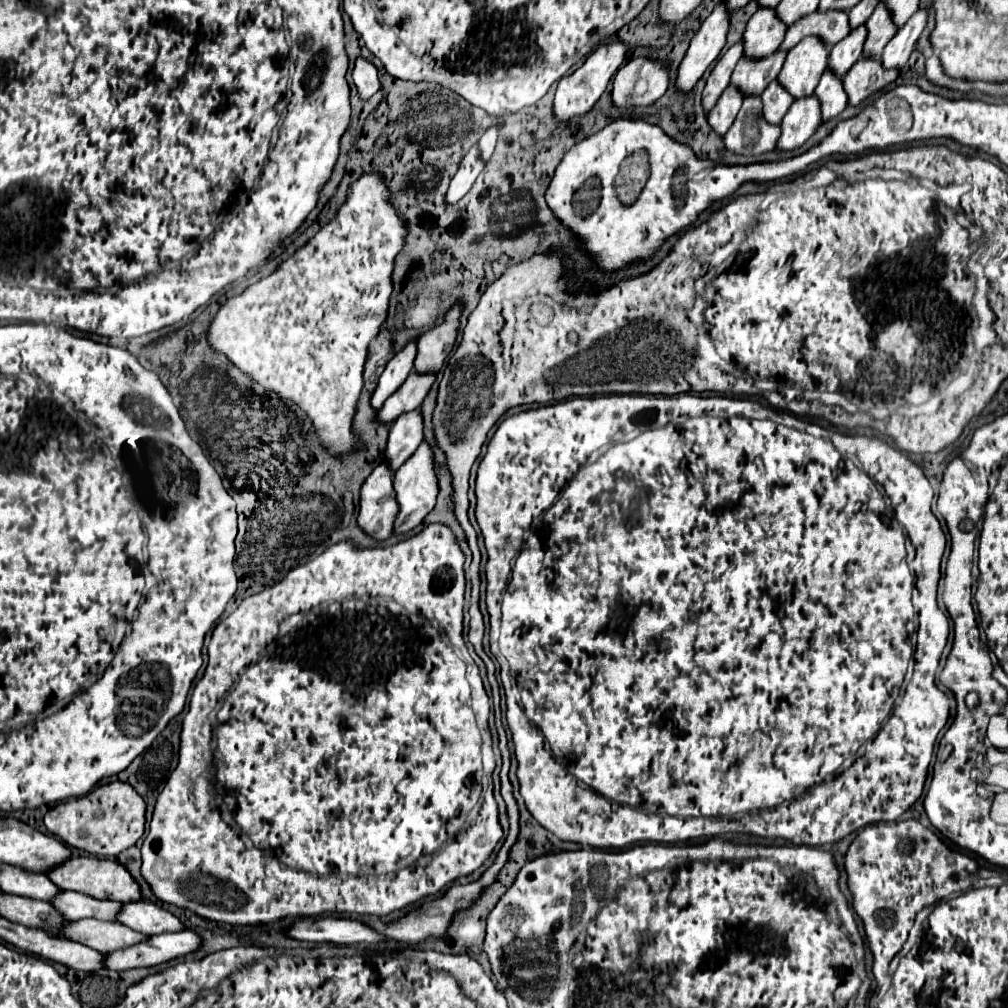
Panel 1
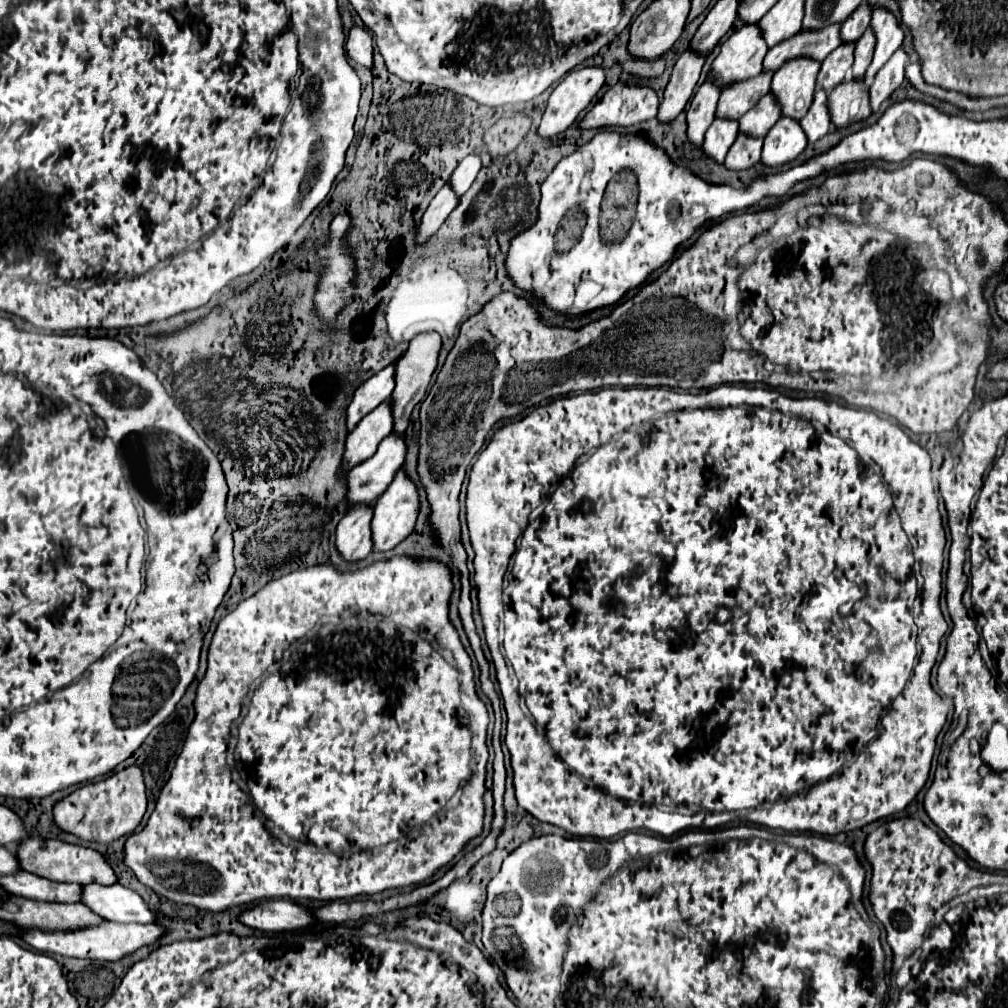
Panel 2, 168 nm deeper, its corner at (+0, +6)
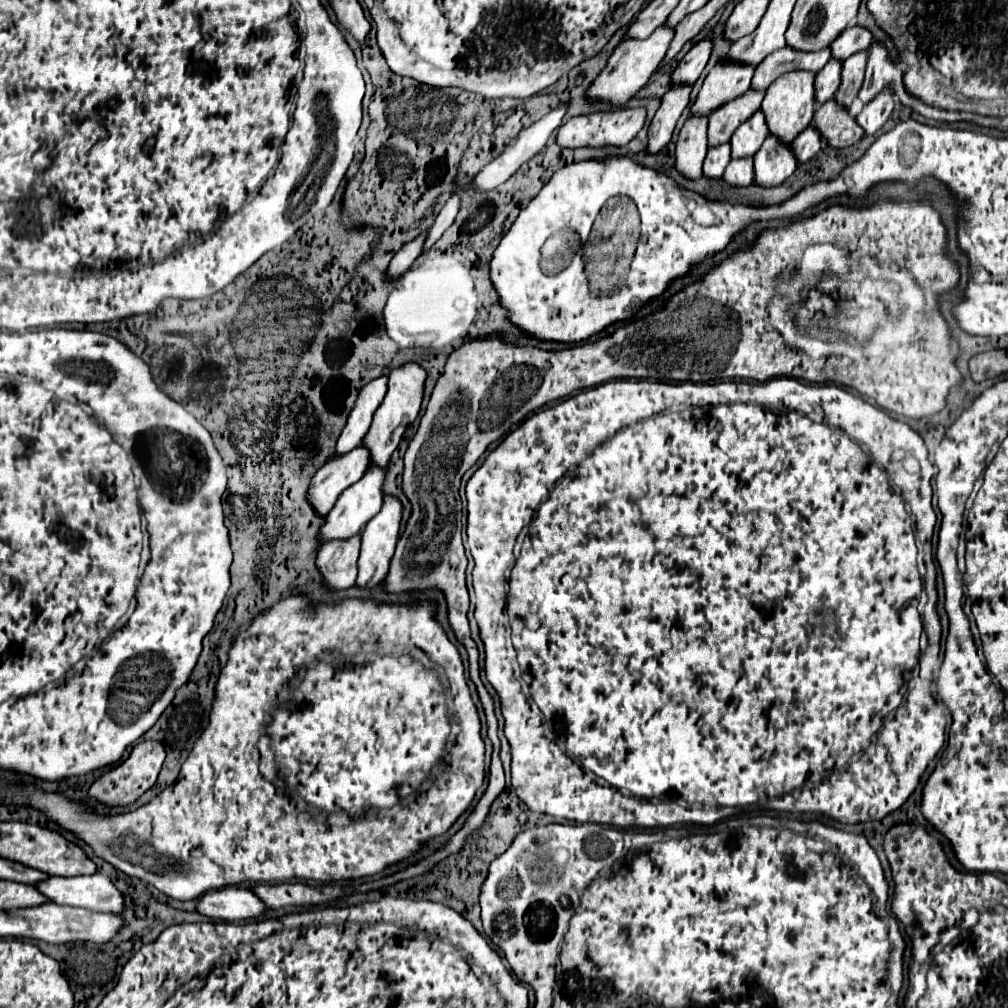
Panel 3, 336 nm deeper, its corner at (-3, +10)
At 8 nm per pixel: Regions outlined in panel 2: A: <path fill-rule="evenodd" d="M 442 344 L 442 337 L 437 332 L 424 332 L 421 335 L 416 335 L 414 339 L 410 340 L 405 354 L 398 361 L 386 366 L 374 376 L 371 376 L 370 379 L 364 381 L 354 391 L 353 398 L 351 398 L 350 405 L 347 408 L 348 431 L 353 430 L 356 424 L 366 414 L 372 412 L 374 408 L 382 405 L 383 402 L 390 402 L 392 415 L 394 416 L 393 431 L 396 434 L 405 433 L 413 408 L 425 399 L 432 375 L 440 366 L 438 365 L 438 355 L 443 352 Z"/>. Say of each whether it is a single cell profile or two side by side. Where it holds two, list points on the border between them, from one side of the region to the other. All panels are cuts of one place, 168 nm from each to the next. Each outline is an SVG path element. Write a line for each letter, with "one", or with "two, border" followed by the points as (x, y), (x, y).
A: two, border (395, 363), (394, 387), (390, 393), (390, 401)

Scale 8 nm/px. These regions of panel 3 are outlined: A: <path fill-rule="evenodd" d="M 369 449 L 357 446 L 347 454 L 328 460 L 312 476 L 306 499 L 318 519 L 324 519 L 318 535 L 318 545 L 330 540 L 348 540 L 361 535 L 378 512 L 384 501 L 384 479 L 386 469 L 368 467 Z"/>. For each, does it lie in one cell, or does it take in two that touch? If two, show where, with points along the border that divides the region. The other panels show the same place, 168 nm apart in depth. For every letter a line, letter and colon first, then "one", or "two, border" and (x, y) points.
A: two, border (368, 467), (355, 483), (349, 485), (337, 497), (333, 507), (324, 519)

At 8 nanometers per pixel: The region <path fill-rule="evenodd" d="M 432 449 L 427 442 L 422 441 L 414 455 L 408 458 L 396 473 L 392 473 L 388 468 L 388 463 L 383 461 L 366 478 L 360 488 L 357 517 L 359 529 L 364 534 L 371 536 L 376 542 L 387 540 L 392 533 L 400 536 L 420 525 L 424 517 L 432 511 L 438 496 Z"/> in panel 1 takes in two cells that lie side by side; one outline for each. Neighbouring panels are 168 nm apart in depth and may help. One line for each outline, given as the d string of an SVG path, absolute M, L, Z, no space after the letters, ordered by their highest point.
M425 441L420 443L414 455L412 455L396 473L393 473L393 487L398 504L396 519L394 520L393 533L401 534L410 532L420 525L424 517L432 511L436 505L438 496L437 477L435 475L435 460L433 448Z
M383 461L371 473L360 488L357 523L364 534L382 542L393 533L398 504L388 463Z

